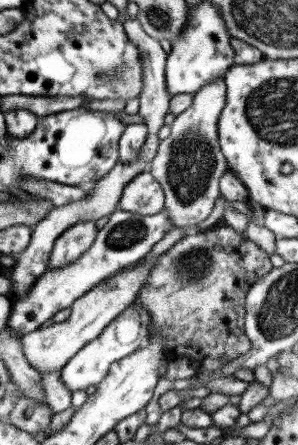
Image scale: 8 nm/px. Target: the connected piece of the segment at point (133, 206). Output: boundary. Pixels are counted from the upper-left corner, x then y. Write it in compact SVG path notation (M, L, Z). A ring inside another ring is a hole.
M144 170L126 184L118 208L126 212L150 216L162 211L164 205L164 189L152 173Z

